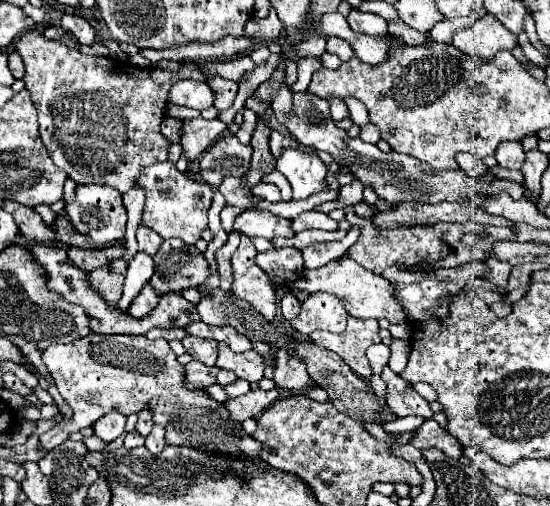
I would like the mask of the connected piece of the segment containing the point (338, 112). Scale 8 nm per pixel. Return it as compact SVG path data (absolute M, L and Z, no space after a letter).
M333 98L333 100L329 100L329 106L331 106L331 116L335 122L349 118L349 110L347 110L347 104L343 100Z

